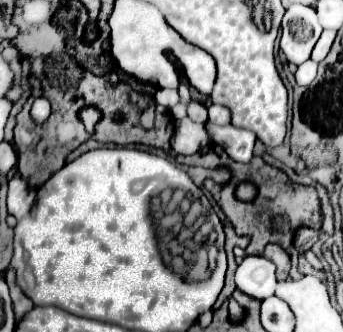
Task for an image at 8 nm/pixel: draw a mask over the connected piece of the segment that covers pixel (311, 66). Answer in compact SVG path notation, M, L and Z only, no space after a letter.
M308 59L304 65L300 65L298 71L296 71L296 83L302 85L302 87L308 87L316 77L316 67L318 65L312 59Z

